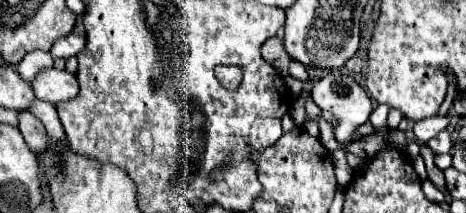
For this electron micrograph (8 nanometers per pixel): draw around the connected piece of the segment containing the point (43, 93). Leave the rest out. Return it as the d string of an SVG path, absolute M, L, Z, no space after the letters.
M51 68L49 72L41 72L41 76L37 76L37 80L31 86L39 100L45 100L51 104L71 100L79 92L77 76L57 68Z

